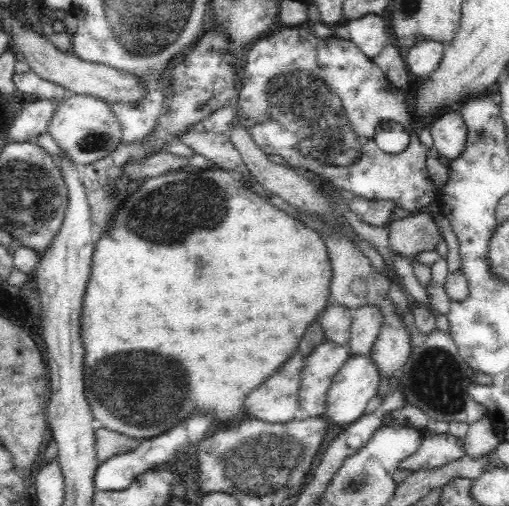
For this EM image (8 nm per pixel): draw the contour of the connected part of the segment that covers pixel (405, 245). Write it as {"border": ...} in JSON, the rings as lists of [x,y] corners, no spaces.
{"border":[[[421,208],[418,213],[390,223],[389,247],[411,261],[421,251],[434,251],[440,237],[434,218]]]}

